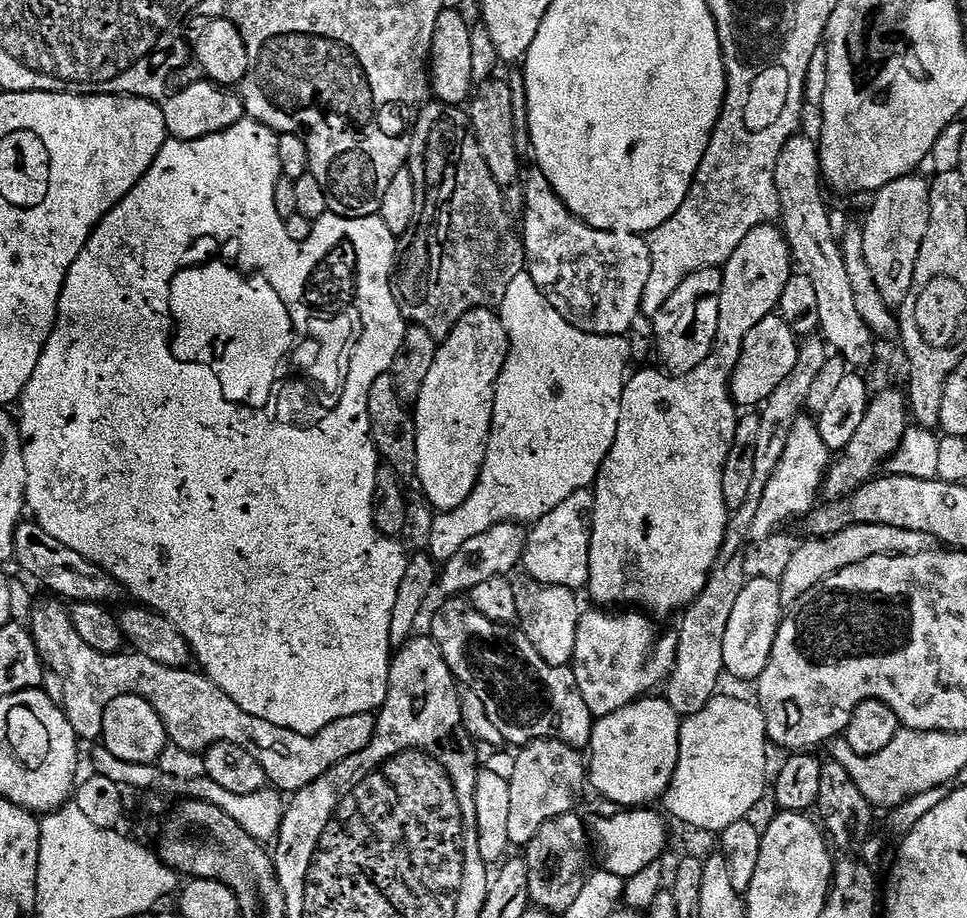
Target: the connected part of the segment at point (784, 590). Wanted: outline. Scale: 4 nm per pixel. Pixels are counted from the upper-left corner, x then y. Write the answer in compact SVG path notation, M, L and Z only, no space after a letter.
M849 524L841 532L836 532L832 536L808 538L808 541L805 539L790 560L789 568L784 576L778 581L781 605L792 605L815 584L821 584L835 572L846 570L858 562L866 562L866 558L909 556L910 554L929 551L933 544L932 536L925 532L902 530L898 526L882 526L881 524Z

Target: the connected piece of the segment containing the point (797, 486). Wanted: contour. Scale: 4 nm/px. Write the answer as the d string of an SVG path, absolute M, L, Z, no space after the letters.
M801 414L794 422L790 436L786 439L785 453L766 483L758 514L754 516L751 539L760 541L779 533L791 520L807 517L817 507L816 492L821 491L824 474L830 467L830 449L822 442L820 425L811 415Z

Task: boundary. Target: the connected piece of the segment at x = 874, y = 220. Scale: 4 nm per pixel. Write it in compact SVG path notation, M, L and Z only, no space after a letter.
M920 174L903 176L875 193L872 213L862 224L865 238L866 262L877 282L886 304L903 304L914 282L914 266L918 262L918 250L922 250L922 238L926 238L926 226L930 226L929 181Z

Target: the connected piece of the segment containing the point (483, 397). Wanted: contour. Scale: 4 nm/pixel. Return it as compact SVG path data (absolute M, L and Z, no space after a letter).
M475 308L473 312L467 312L467 314L456 323L452 333L449 336L443 337L442 343L437 347L434 366L430 366L430 374L426 374L426 382L422 382L422 394L414 405L416 445L418 446L418 462L416 463L415 479L417 481L420 480L420 488L424 491L425 498L436 507L435 511L437 513L452 512L458 506L462 506L462 502L466 502L466 498L470 498L470 494L478 482L480 471L484 465L484 455L486 454L488 435L490 434L490 426L492 425L492 411L494 410L494 402L492 399L496 393L496 383L500 377L500 371L504 365L504 359L507 353L508 335L502 326L499 315L490 308Z

